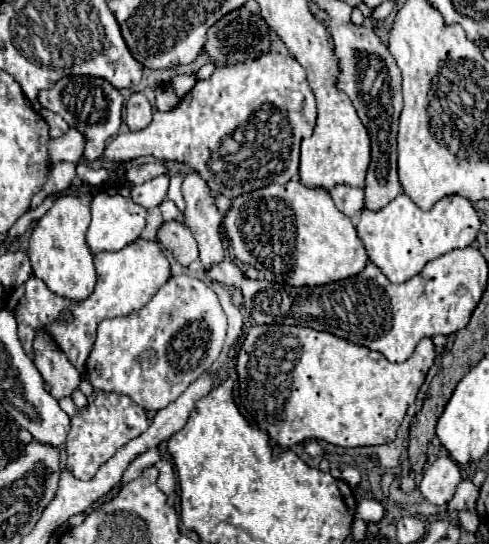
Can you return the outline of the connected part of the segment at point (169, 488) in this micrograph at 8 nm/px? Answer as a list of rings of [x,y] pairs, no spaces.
[[[160,460],[156,464],[156,468],[160,470],[160,478],[158,478],[158,488],[164,494],[172,494],[176,490],[176,476],[174,476],[174,466],[168,460]]]

